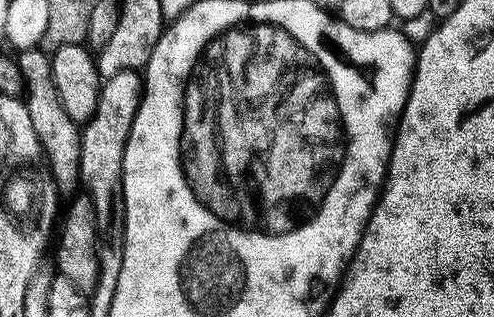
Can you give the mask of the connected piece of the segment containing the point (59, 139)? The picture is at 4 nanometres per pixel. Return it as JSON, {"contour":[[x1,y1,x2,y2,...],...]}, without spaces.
{"contour":[[37,46,23,49,19,53,18,59,20,61,20,73,24,75,23,102,28,108,30,122,34,125,34,134,38,134,40,150,43,159,46,161,47,175,48,172,52,175,52,180,56,183,58,191,68,192,67,194,75,193,81,183,81,125,76,124,70,118,70,114,66,114,66,110,58,98,58,90,54,86,51,55,43,47]]}

